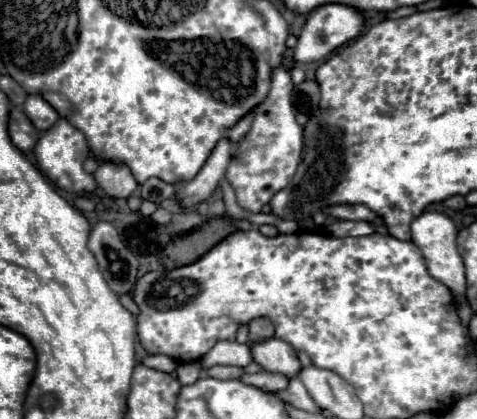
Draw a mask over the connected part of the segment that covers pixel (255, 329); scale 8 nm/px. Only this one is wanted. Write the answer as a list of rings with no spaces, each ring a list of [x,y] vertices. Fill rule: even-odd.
[[[255,319],[249,323],[249,345],[251,343],[261,343],[273,337],[273,325],[269,319]]]

